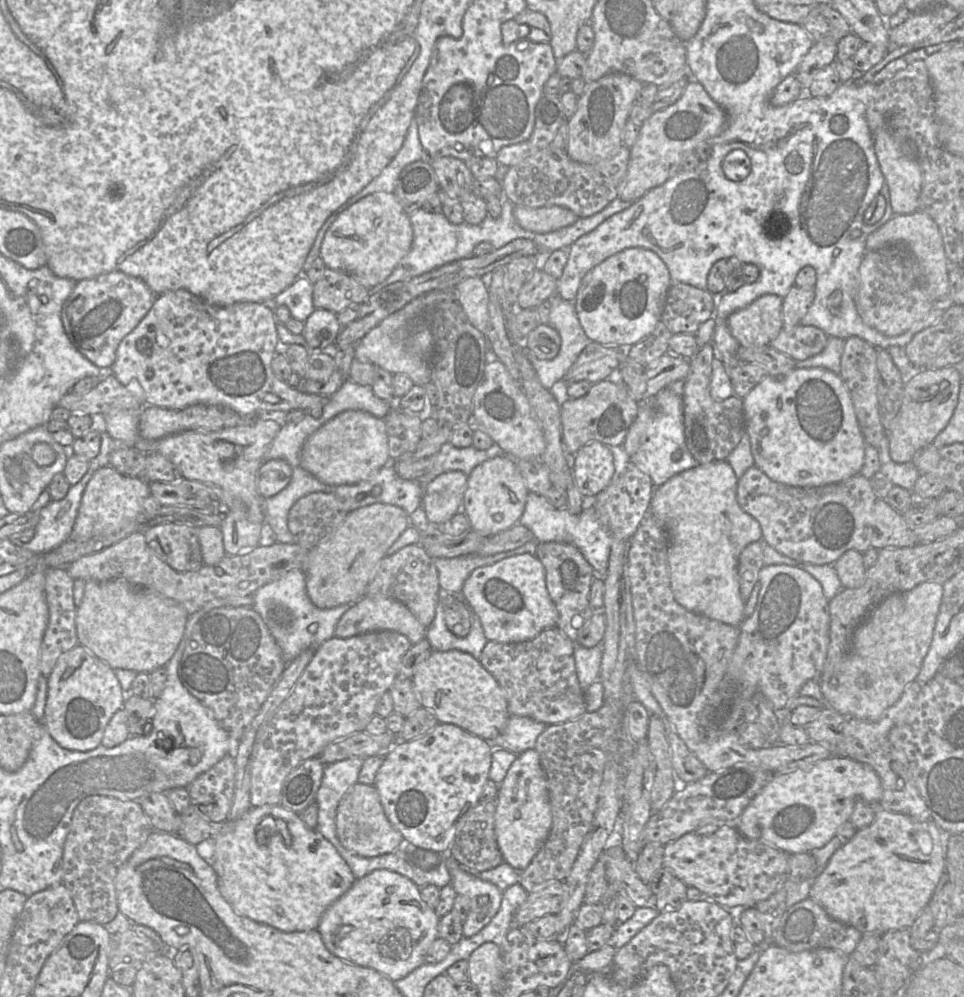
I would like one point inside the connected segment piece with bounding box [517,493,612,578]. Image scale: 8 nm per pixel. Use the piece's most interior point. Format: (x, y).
(584, 530)

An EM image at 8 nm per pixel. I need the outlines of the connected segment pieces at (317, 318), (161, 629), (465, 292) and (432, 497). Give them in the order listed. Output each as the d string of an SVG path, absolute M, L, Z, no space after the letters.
M315 308L305 320L301 335L312 350L323 350L335 345L341 329L337 314L326 309Z
M122 578L85 581L82 601L76 610L78 644L114 669L150 673L164 667L181 642L188 614L185 608L152 590L135 587Z
M467 278L456 285L455 291L470 323L486 335L490 328L488 312L490 292L486 278Z
M448 471L437 476L425 488L422 507L432 526L449 520L463 506L468 476L461 471Z

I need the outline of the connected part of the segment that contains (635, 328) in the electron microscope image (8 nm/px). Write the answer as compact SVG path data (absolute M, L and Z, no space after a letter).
M627 248L608 257L583 277L574 307L583 331L592 342L630 347L654 331L671 285L668 268L655 252Z

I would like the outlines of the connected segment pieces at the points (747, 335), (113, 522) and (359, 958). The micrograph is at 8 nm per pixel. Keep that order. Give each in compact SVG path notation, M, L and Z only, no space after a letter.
M765 294L733 312L726 325L740 346L770 346L783 328L782 298Z
M111 466L96 470L82 495L69 539L86 541L96 536L114 534L125 525L136 522L143 501L151 496L149 483L146 479L120 474Z
M377 869L356 879L350 889L332 903L317 927L327 949L340 959L368 967L397 981L425 962L432 942L439 937L440 918L422 899L421 887L388 869Z

